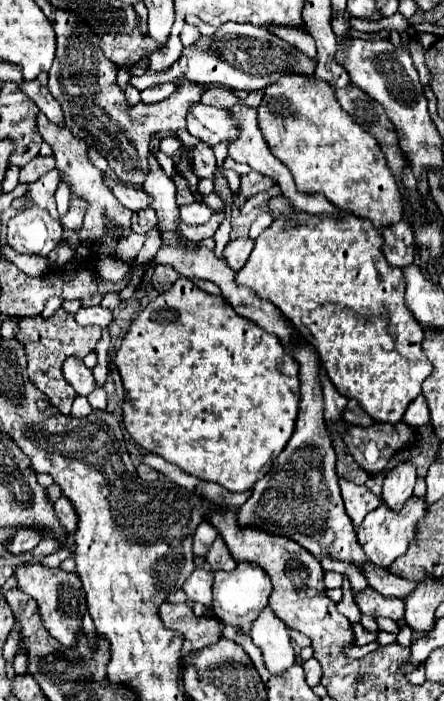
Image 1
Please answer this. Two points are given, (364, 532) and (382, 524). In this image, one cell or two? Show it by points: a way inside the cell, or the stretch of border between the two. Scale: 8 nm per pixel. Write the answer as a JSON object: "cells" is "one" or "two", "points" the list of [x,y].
{"cells":"one","points":[[377,536]]}

